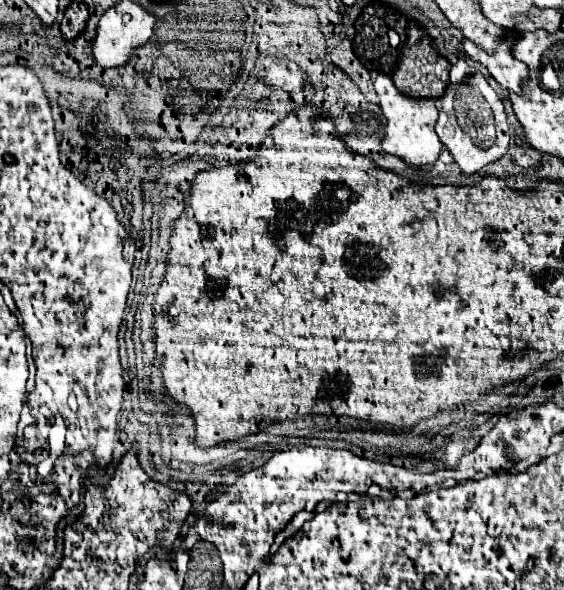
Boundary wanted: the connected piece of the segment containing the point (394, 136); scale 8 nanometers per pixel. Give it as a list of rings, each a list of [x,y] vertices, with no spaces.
[[[379,73],[375,77],[375,91],[379,97],[379,107],[387,119],[385,125],[385,137],[383,137],[383,151],[389,155],[399,157],[401,161],[405,161],[409,167],[427,167],[433,165],[439,159],[441,153],[441,141],[437,139],[435,133],[435,123],[437,123],[437,109],[435,109],[435,101],[431,99],[405,99],[405,95],[401,95],[401,91],[397,91],[397,87],[393,87],[391,77]]]

